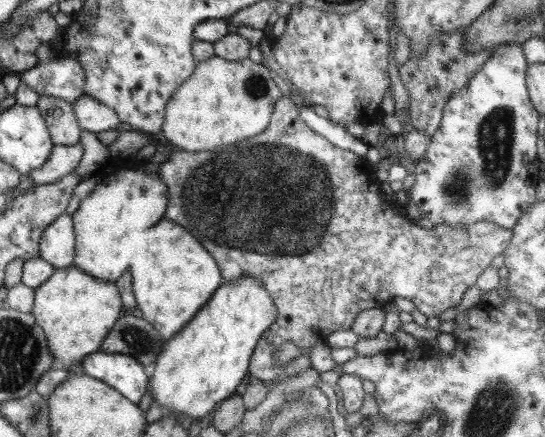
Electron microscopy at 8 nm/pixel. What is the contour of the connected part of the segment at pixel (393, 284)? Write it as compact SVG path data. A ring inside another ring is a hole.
M286 92L273 105L273 118L270 118L269 125L266 126L264 132L258 134L258 138L248 138L248 140L242 140L242 142L234 142L232 146L220 146L216 152L200 151L196 152L196 154L192 154L192 152L163 152L158 156L157 160L159 165L156 173L161 181L165 183L165 191L168 194L168 202L165 208L166 218L170 218L172 222L178 222L178 226L186 226L186 230L190 230L190 234L194 234L198 238L198 242L202 242L202 246L206 246L206 250L210 250L210 254L214 254L214 258L218 258L218 266L222 266L220 271L226 282L238 280L241 276L255 278L258 282L261 282L266 294L269 294L269 297L273 299L277 317L274 318L274 322L269 328L261 334L261 338L250 357L249 366L250 376L267 385L272 381L277 381L278 377L283 379L310 367L307 350L317 342L325 344L326 337L334 331L349 329L361 310L382 308L383 305L391 302L396 296L410 300L416 310L426 316L438 316L446 308L458 305L466 288L476 284L478 275L490 266L490 260L496 254L503 254L503 250L512 240L512 230L506 230L485 220L471 224L468 229L459 228L459 226L446 228L446 225L440 225L440 230L436 230L436 234L432 236L430 227L426 229L424 227L418 228L418 225L412 224L412 220L402 218L400 213L396 212L394 202L390 198L381 195L381 182L376 180L375 172L372 172L372 165L366 164L367 160L362 160L360 156L354 156L351 151L334 148L332 144L328 144L325 137L312 132L299 118L298 101ZM202 174L204 174L204 182L202 182L202 228L200 228L200 200L198 200L200 190L198 188L200 188ZM450 229L452 229L452 242L438 242L438 232L442 232L442 236L450 238ZM285 342L291 342L302 350L302 353L300 356L289 360L289 363L279 365L273 359L273 354Z

